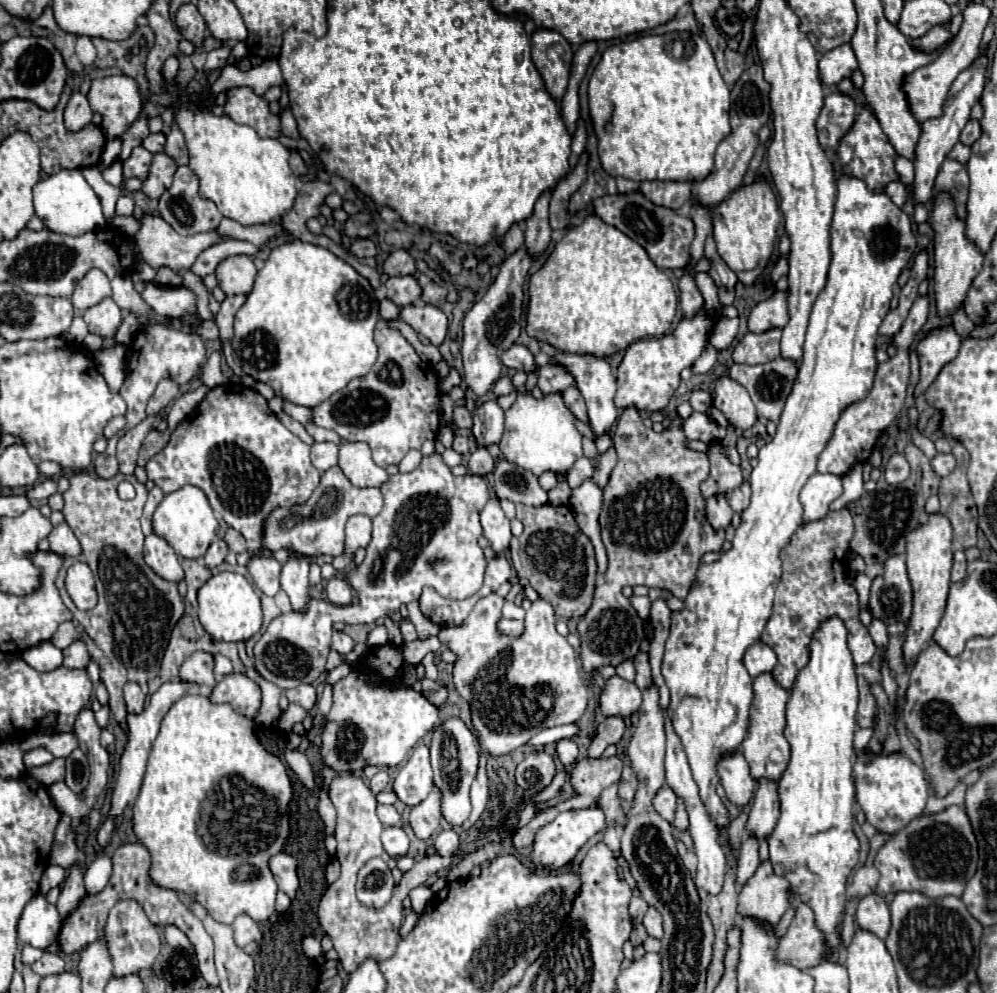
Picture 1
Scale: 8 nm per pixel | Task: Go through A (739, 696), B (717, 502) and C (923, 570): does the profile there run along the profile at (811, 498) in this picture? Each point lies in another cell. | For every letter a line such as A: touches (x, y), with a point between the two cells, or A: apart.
A: touches (799, 495)
B: apart
C: apart

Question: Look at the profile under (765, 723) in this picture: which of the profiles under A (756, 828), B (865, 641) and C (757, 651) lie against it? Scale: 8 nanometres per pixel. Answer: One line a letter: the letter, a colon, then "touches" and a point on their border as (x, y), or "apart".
A: touches (767, 780)
B: touches (777, 683)
C: touches (762, 674)

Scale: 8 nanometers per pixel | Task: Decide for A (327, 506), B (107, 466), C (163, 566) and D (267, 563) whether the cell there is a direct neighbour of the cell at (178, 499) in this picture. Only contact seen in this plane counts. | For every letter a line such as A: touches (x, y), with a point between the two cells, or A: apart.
A: apart
B: apart
C: touches (168, 543)
D: apart

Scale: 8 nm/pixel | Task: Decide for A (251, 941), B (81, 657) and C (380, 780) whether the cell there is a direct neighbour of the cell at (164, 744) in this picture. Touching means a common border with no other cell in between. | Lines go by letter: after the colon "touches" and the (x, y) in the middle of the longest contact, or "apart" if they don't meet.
A: touches (249, 916)
B: apart
C: apart

